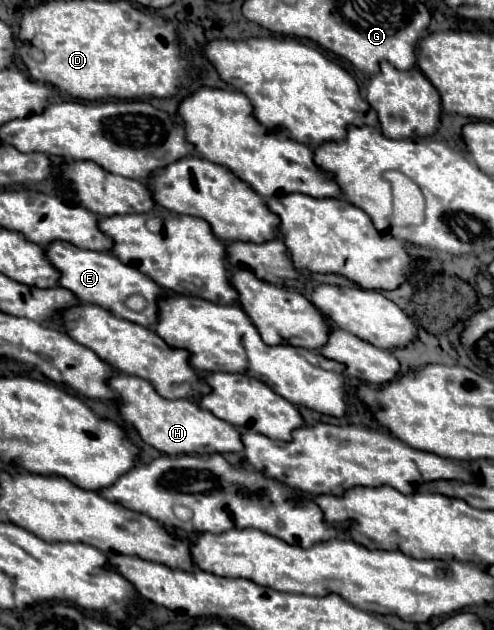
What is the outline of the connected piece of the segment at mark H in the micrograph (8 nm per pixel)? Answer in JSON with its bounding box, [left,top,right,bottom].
[107,374,241,454]

